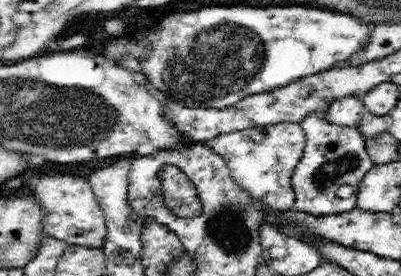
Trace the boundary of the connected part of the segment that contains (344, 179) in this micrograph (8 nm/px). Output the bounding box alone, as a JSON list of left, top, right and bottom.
[292,113,376,215]

